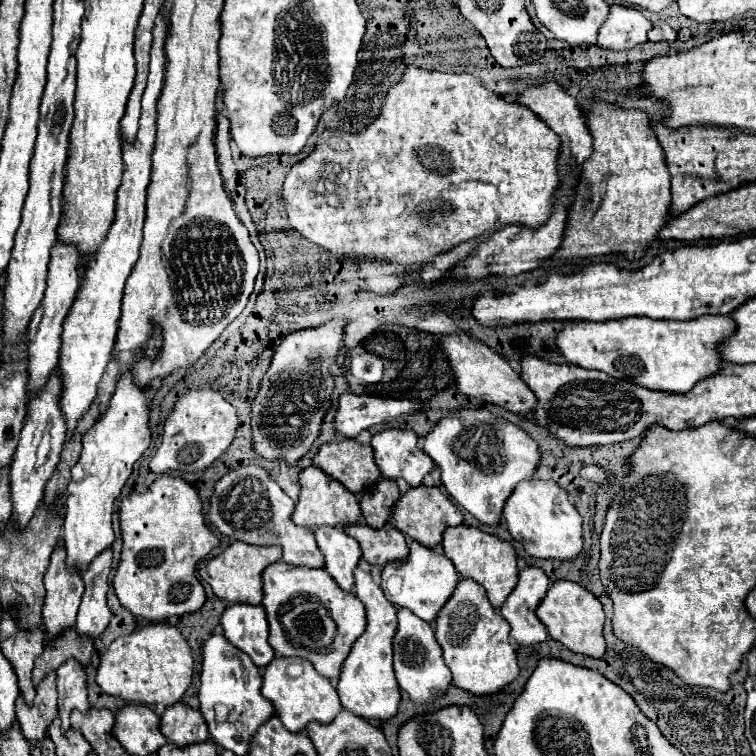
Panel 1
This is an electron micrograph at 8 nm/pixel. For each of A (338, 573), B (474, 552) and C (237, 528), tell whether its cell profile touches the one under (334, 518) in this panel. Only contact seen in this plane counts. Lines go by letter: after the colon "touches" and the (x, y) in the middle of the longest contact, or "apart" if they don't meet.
A: touches (328, 525)
B: apart
C: touches (296, 523)

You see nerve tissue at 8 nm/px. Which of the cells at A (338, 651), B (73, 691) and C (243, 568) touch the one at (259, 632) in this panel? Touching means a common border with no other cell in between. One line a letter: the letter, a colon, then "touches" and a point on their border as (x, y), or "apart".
A: touches (268, 630)
B: apart
C: touches (245, 603)

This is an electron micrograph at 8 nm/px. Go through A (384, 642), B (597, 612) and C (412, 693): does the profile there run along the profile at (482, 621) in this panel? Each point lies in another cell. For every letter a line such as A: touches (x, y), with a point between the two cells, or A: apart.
A: apart
B: apart
C: touches (441, 653)

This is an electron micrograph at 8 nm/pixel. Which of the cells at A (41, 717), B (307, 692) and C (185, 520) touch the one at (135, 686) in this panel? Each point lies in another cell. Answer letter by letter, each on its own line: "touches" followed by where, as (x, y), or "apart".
A: apart
B: apart
C: touches (157, 622)

